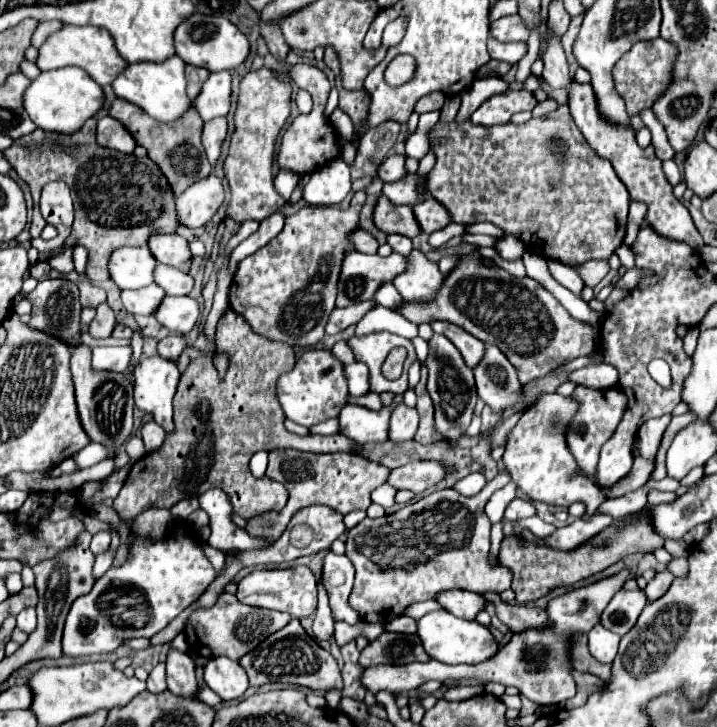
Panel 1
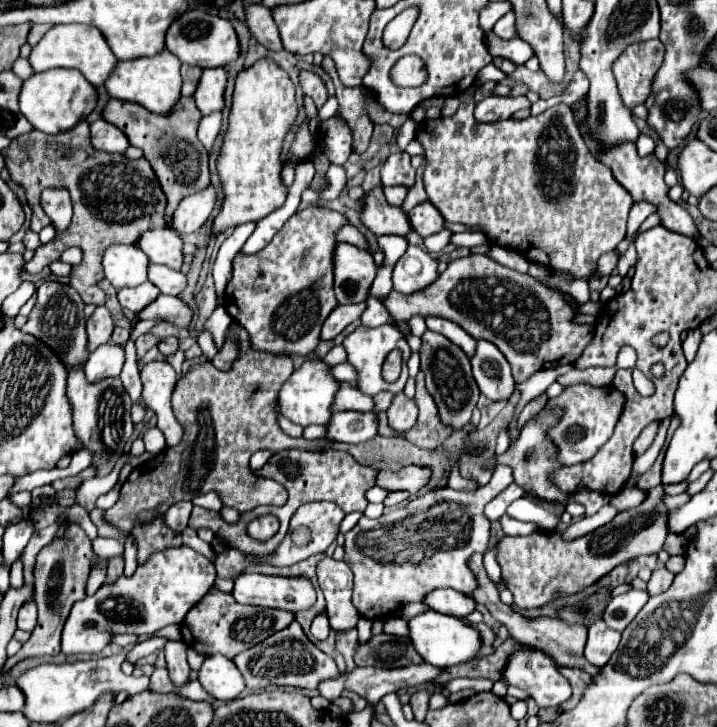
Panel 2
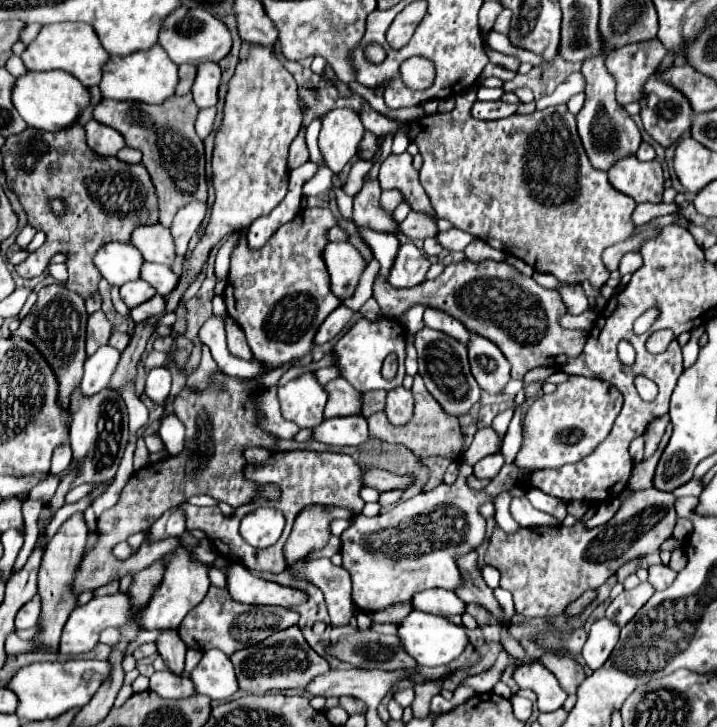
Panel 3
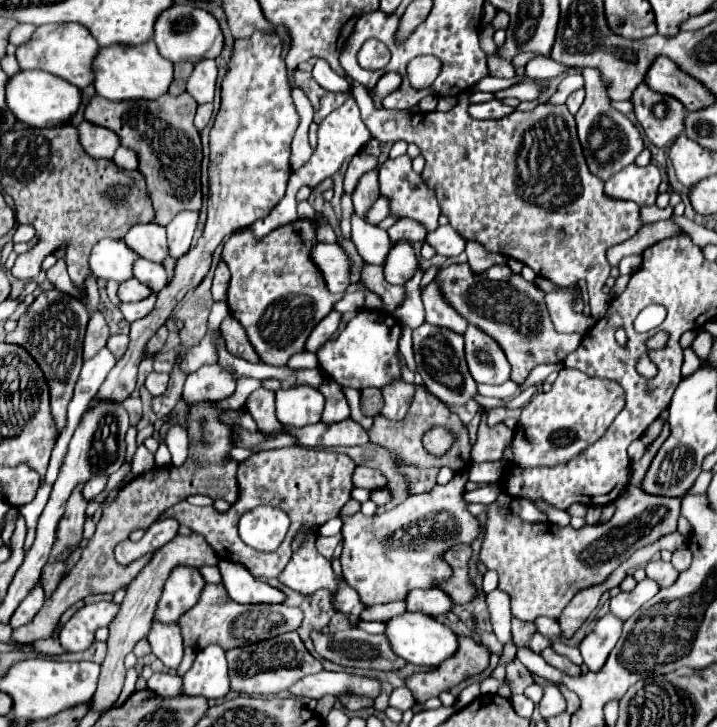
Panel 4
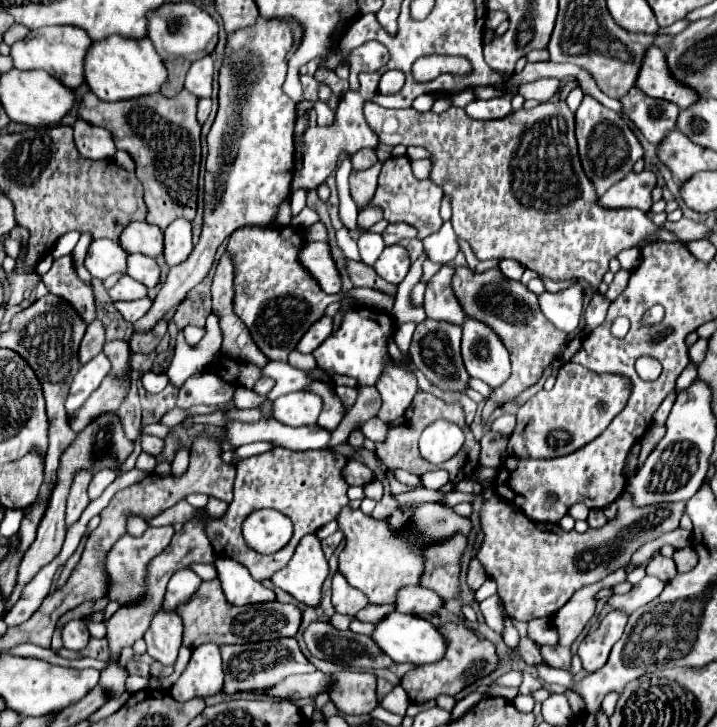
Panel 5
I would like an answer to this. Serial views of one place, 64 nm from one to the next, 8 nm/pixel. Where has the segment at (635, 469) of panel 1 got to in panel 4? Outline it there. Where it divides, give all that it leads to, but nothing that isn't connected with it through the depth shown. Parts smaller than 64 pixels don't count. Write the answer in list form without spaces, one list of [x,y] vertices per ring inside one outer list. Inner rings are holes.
[[[656,419],[641,436],[642,442],[649,446],[660,434],[665,421]]]

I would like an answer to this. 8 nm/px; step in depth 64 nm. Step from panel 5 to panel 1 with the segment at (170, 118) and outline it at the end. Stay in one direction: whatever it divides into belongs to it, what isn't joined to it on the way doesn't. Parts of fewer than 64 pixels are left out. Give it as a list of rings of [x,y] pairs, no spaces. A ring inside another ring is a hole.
[[[116,98],[110,106],[110,112],[108,112],[112,118],[116,120],[122,120],[124,122],[124,128],[132,134],[132,138],[136,140],[138,146],[146,148],[148,152],[148,158],[154,160],[158,164],[158,168],[164,172],[174,196],[178,196],[180,192],[184,192],[186,188],[190,188],[196,180],[200,178],[206,178],[210,172],[212,172],[212,166],[206,158],[206,152],[204,152],[204,146],[202,146],[202,140],[200,140],[200,134],[202,134],[202,120],[196,112],[196,108],[192,106],[180,120],[176,120],[176,124],[160,124],[158,120],[152,120],[142,108],[138,108],[136,104],[132,102],[126,102],[126,100],[120,100]]]

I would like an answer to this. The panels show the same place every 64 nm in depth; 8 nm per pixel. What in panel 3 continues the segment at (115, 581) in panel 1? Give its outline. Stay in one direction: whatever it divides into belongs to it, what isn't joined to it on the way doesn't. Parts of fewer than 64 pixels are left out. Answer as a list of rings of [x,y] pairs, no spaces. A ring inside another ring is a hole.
[[[176,550],[166,558],[166,572],[162,584],[156,588],[154,598],[150,600],[148,608],[140,612],[140,624],[146,630],[164,630],[164,628],[178,628],[182,618],[206,596],[210,580],[208,580],[208,566],[194,562],[192,556],[186,550]],[[128,594],[94,597],[80,608],[72,610],[63,627],[60,638],[62,654],[82,654],[90,652],[100,630],[108,626],[122,626],[130,618]]]

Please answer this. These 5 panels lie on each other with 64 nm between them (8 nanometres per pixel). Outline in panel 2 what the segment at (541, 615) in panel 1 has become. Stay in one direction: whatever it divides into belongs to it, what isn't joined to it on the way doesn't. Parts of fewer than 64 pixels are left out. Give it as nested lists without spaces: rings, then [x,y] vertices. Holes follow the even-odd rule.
[[[472,554],[472,560],[468,560],[468,568],[472,568],[476,572],[476,580],[480,584],[480,588],[476,588],[476,592],[470,592],[468,596],[472,600],[476,600],[478,604],[484,604],[488,608],[488,612],[498,620],[502,622],[510,636],[514,636],[516,640],[520,642],[526,642],[530,646],[536,646],[538,650],[542,650],[546,656],[552,656],[552,660],[558,660],[560,666],[574,666],[574,668],[582,668],[584,672],[588,674],[598,674],[600,668],[588,664],[588,660],[584,658],[584,648],[587,641],[588,629],[584,628],[582,624],[568,624],[568,622],[562,622],[562,620],[554,620],[554,618],[536,618],[536,620],[526,620],[522,618],[520,614],[516,614],[510,606],[502,604],[500,598],[498,598],[498,590],[496,586],[488,580],[486,572],[484,572],[484,566],[482,566],[482,554]]]

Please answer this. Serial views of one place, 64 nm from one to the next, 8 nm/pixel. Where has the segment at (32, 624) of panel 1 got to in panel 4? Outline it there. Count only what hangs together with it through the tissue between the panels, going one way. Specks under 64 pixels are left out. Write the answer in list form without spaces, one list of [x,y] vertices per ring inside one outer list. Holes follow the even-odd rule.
[[[38,580],[36,586],[32,588],[32,592],[28,592],[28,596],[20,602],[20,606],[16,608],[16,612],[12,614],[10,626],[18,628],[18,626],[28,624],[36,616],[36,612],[42,608],[42,604],[44,604],[44,588],[42,588],[42,584]]]

